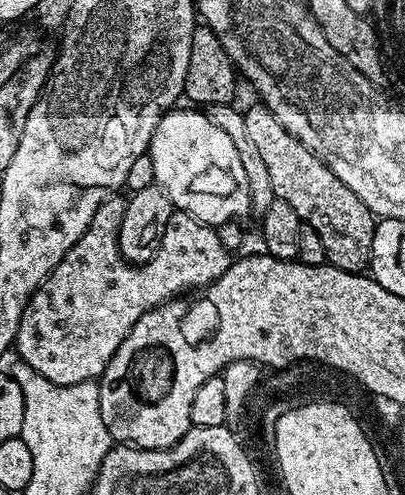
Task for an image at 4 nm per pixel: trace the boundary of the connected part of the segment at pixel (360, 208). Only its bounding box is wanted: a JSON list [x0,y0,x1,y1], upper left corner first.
[243,103,376,273]

